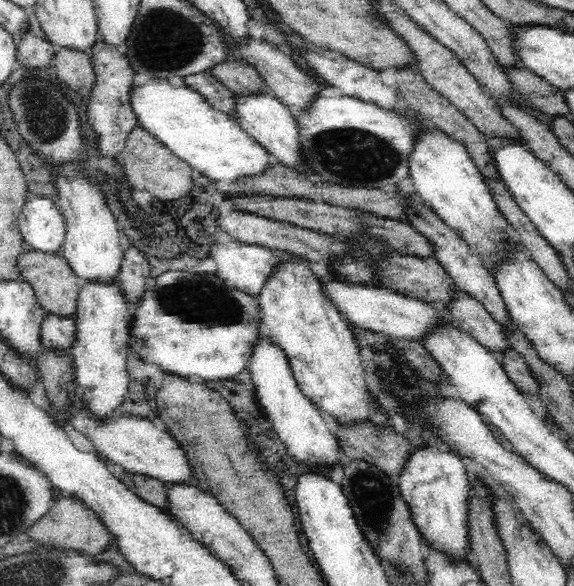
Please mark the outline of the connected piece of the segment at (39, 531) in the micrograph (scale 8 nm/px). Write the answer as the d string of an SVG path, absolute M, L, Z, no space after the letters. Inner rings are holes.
M75 497L57 498L51 510L33 523L27 530L27 536L36 546L49 545L57 549L73 549L82 555L96 557L111 543L111 534L101 519Z

